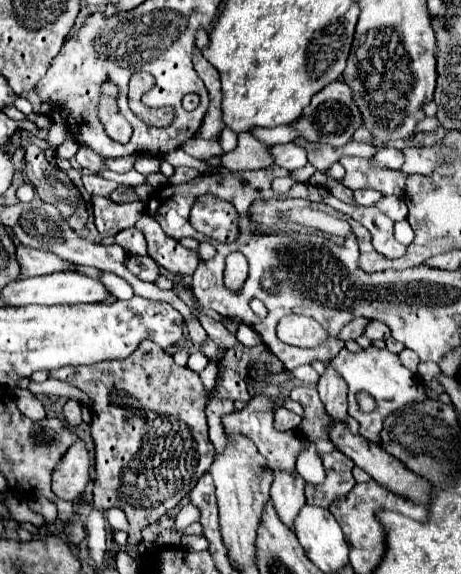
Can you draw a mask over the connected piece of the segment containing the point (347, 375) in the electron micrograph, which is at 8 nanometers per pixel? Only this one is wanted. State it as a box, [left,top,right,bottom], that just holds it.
[329,345,425,443]

